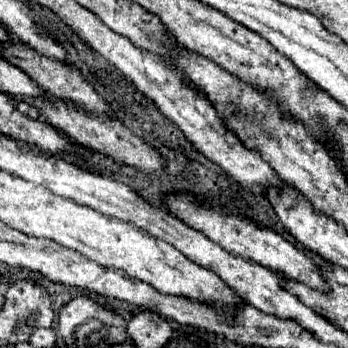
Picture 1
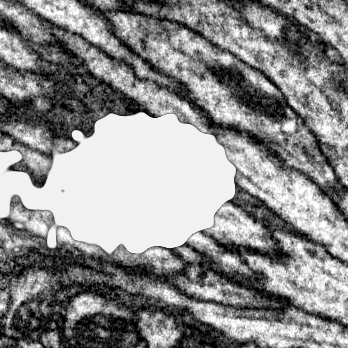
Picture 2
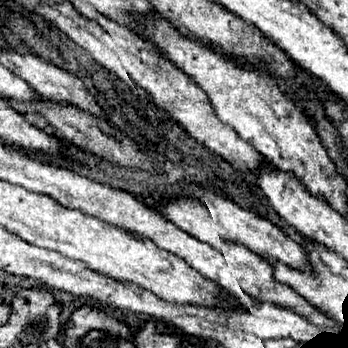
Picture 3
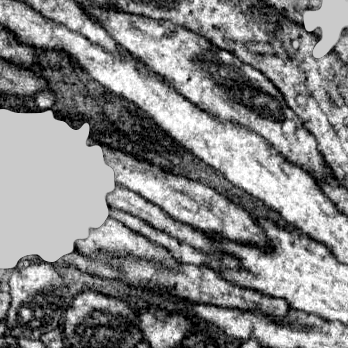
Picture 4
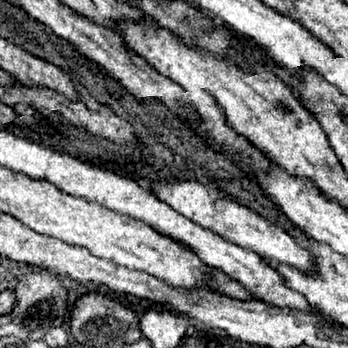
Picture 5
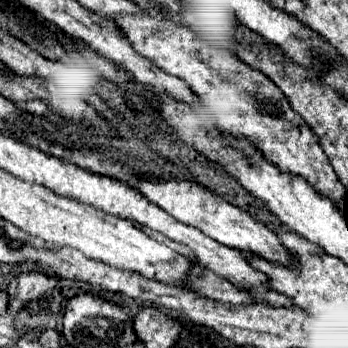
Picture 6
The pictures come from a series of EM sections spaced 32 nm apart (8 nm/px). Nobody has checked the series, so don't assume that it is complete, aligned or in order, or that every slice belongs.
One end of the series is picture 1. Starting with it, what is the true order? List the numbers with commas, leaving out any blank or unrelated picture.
1, 3, 5, 6, 2, 4

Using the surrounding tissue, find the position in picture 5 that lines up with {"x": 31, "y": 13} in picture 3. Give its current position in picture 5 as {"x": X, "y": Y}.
{"x": 18, "y": 4}

